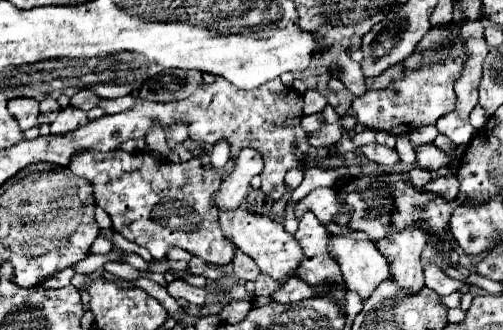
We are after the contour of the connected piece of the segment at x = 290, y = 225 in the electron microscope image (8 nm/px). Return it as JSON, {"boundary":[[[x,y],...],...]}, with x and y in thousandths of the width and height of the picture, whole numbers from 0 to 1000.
{"boundary":[[[581,618],[573,621],[567,636],[563,688],[579,709],[584,709],[592,694],[592,667],[584,655],[584,621]]]}

